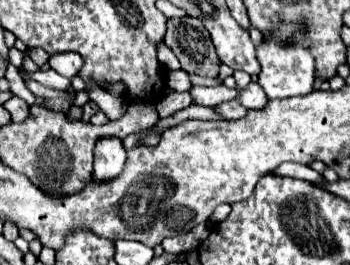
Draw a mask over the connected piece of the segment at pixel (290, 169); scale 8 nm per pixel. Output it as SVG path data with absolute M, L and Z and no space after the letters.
M284 162L280 164L274 174L280 174L280 176L292 176L292 178L304 178L304 180L310 180L310 182L316 182L320 186L326 184L326 178L320 174L320 172L314 172L310 166L304 166L304 164L294 164L294 162Z

